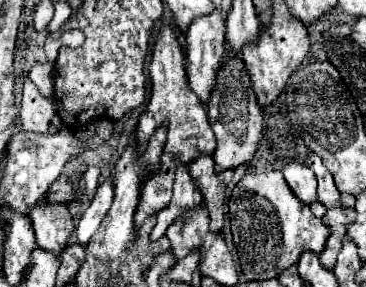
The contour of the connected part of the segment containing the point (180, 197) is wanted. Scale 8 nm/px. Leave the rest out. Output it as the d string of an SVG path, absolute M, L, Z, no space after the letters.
M178 163L172 201L170 201L170 205L166 209L162 209L158 213L158 221L156 221L156 225L154 225L152 233L150 233L150 241L158 241L174 221L184 217L184 213L188 209L200 207L200 203L202 203L202 197L200 197L198 189L194 189L194 181L190 181L188 169Z

